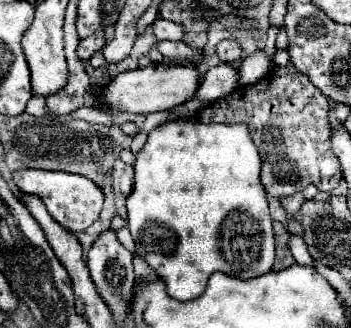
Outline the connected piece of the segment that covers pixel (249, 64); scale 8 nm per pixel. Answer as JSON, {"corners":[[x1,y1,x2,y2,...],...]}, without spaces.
{"corners":[[258,50,252,56,242,60,242,64,238,68,238,84,240,86,254,84,260,78,264,78,268,72,270,72,270,58,266,58,264,52]]}

